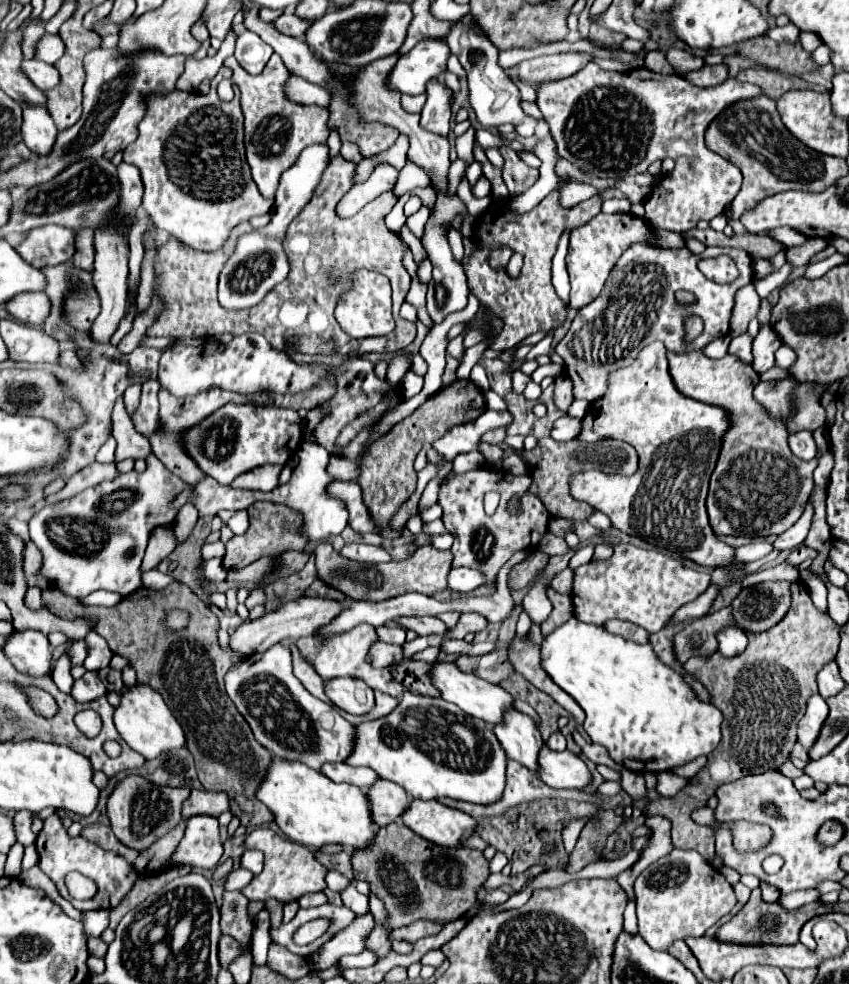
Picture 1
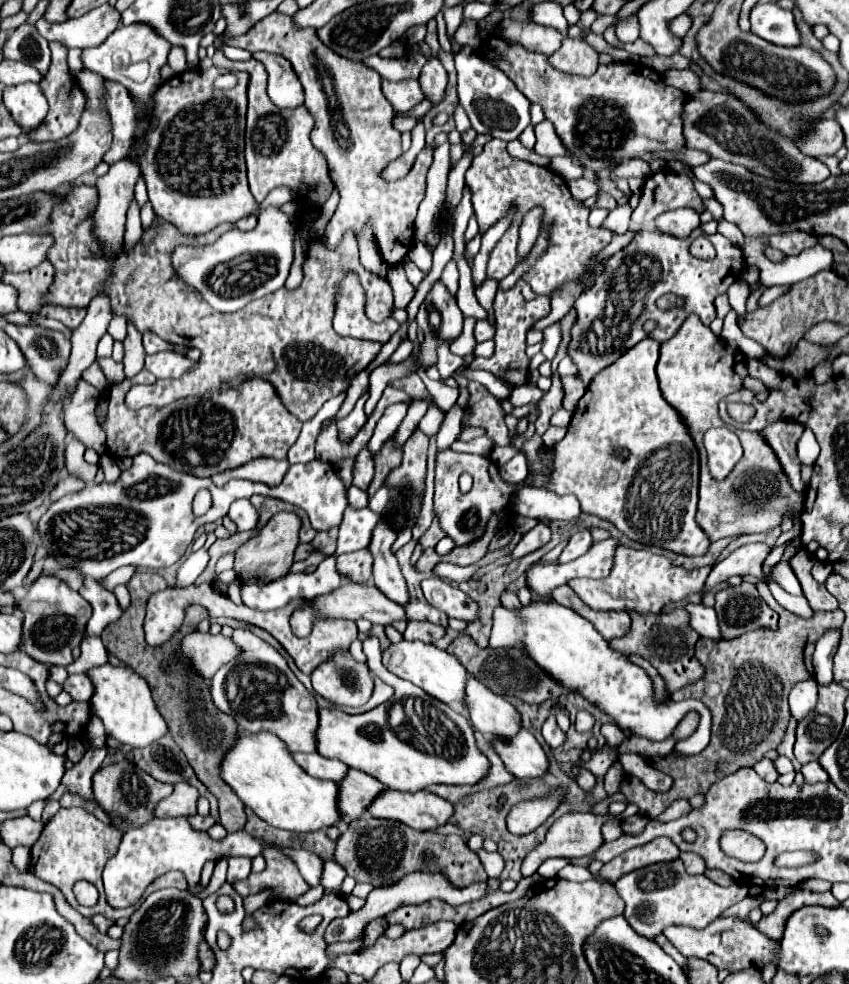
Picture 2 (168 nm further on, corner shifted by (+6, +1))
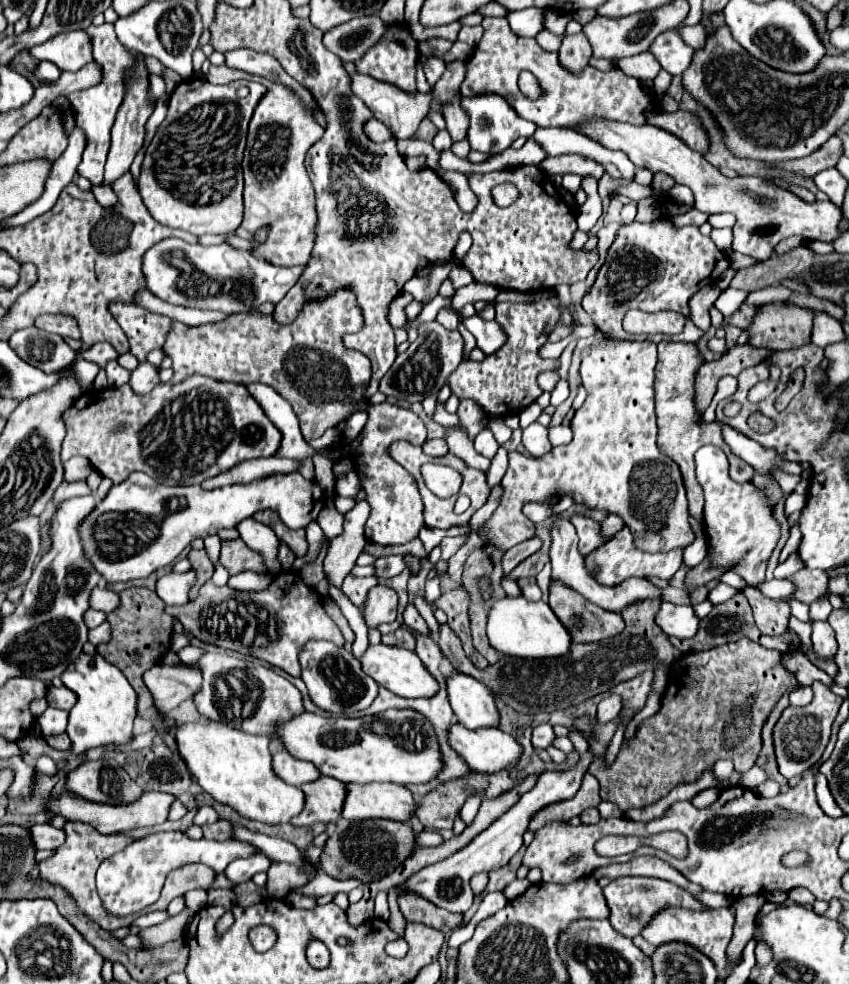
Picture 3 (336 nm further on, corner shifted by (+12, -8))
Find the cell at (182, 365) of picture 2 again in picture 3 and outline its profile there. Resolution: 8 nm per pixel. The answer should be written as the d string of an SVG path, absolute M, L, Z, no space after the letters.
M140 363L132 373L130 373L130 381L128 385L132 387L132 391L136 395L146 395L150 393L156 385L160 383L158 379L158 369L150 363Z

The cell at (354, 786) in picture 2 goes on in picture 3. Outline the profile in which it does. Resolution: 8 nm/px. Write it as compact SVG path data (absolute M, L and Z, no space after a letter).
M318 777L316 781L302 783L300 787L306 795L306 807L302 815L290 819L292 825L312 825L316 821L336 823L342 813L342 803L346 799L346 783L332 777Z

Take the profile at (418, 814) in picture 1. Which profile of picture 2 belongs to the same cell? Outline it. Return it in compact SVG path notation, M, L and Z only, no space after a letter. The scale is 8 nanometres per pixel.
M386 790L372 802L368 812L376 818L396 820L424 832L448 824L454 814L454 806L428 790L420 790L414 794Z

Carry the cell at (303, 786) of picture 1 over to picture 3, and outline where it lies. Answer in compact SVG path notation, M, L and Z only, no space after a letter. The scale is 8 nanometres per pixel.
M194 721L176 725L178 755L184 759L192 779L210 793L216 801L230 805L242 817L278 825L288 823L304 807L304 793L300 787L284 783L272 771L272 755L268 749L270 739L264 735L250 735L226 723Z

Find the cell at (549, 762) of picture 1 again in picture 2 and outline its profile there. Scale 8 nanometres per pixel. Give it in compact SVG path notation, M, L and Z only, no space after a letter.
M520 730L512 740L494 740L494 748L506 768L520 780L548 774L550 760L538 740L526 730Z

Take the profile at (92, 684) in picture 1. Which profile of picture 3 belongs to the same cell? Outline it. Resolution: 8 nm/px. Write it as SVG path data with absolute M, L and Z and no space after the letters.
M50 687L48 693L46 693L46 701L48 701L50 707L70 711L74 707L74 703L76 703L76 695L70 689L66 689L66 687L60 687L60 689Z

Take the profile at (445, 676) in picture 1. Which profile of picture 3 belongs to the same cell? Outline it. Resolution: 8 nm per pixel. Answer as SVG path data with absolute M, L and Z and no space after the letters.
M370 645L364 655L360 657L362 663L362 671L366 671L366 675L370 675L378 685L390 689L392 693L400 695L400 697L432 697L438 693L438 683L434 681L434 677L426 671L426 667L422 665L422 661L412 653L406 651L402 647L392 647L392 645Z

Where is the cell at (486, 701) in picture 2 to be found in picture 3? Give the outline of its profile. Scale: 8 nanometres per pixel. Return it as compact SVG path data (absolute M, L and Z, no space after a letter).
M452 673L446 677L446 689L450 707L464 727L478 729L498 725L494 697L484 683L464 673Z

